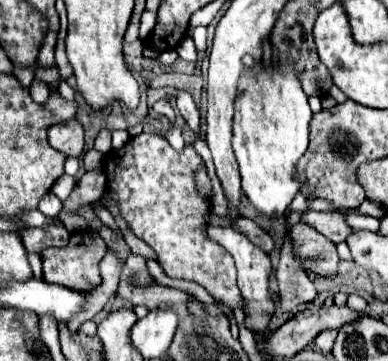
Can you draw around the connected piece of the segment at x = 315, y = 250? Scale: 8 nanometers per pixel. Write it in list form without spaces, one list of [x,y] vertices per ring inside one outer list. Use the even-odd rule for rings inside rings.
[[[296,224],[288,232],[292,238],[294,258],[300,260],[306,272],[314,276],[336,276],[338,274],[338,254],[336,248],[324,248],[324,236],[318,234],[308,224]]]

